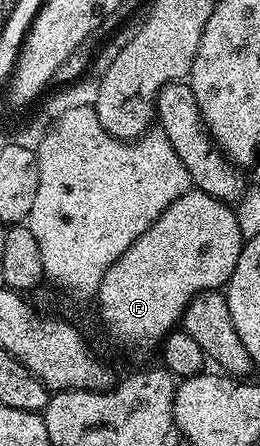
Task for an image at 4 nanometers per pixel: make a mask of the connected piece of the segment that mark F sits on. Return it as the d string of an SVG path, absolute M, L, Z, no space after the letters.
M189 189L163 211L159 220L147 228L147 232L133 241L131 248L127 248L127 252L123 252L123 256L119 256L111 268L107 268L95 295L102 324L109 329L115 341L133 350L160 347L174 333L191 299L208 290L221 290L229 285L231 272L235 272L235 264L239 264L242 245L236 209L203 190Z

